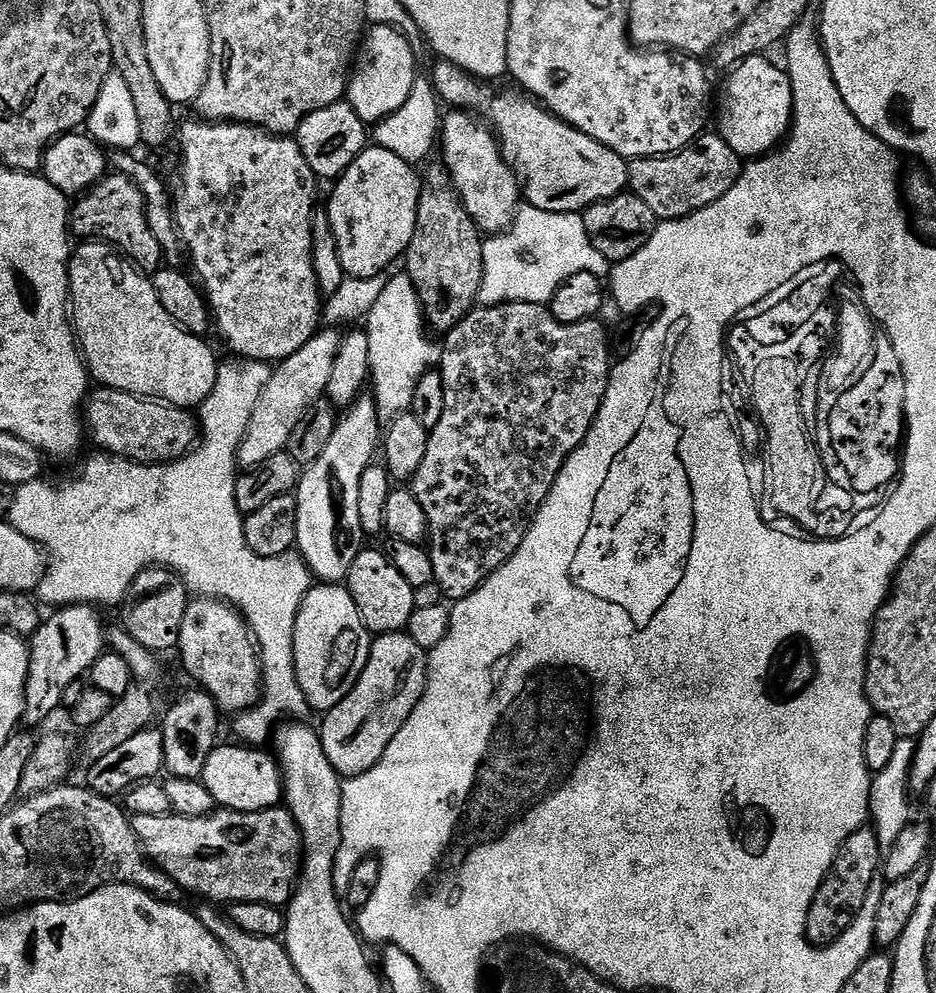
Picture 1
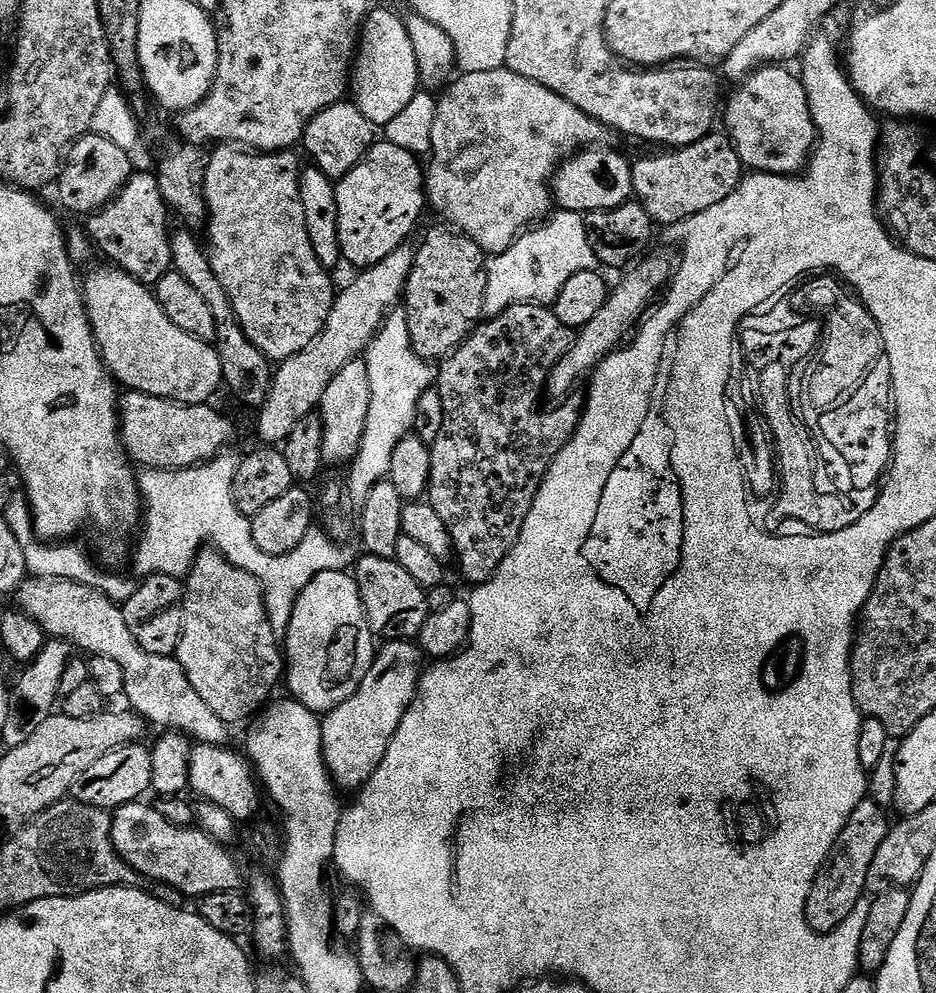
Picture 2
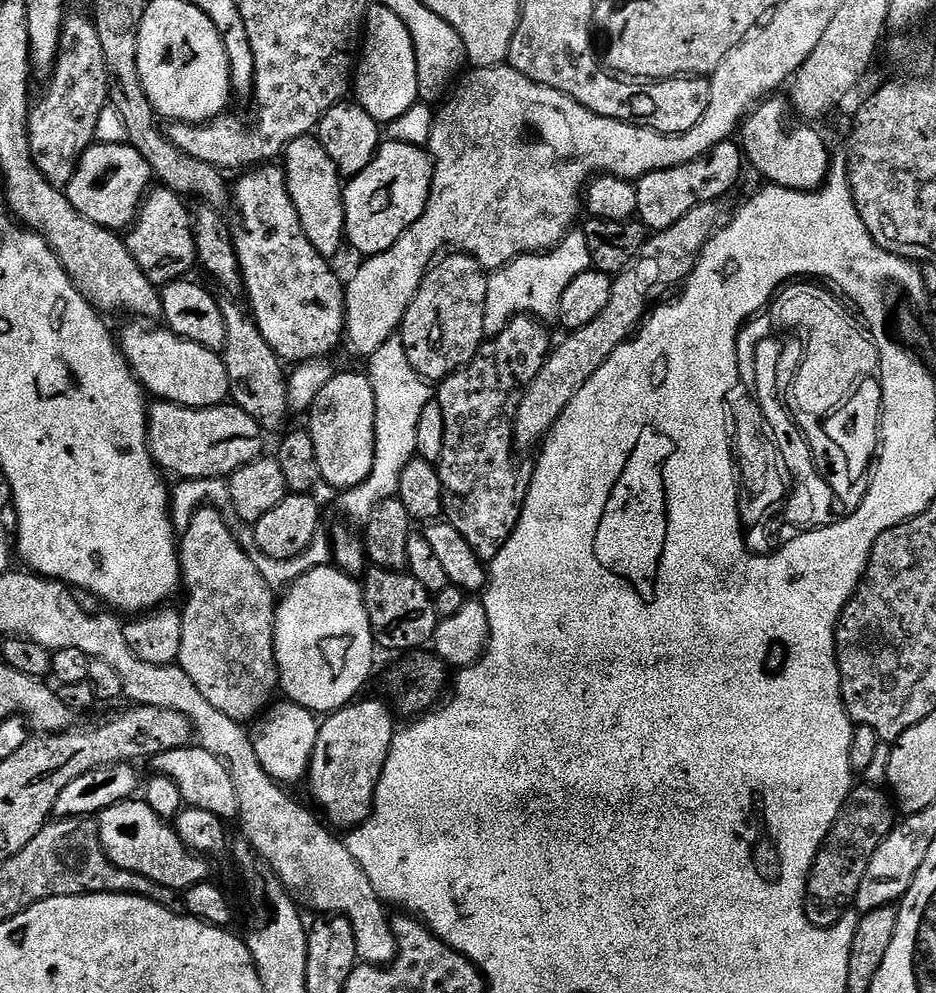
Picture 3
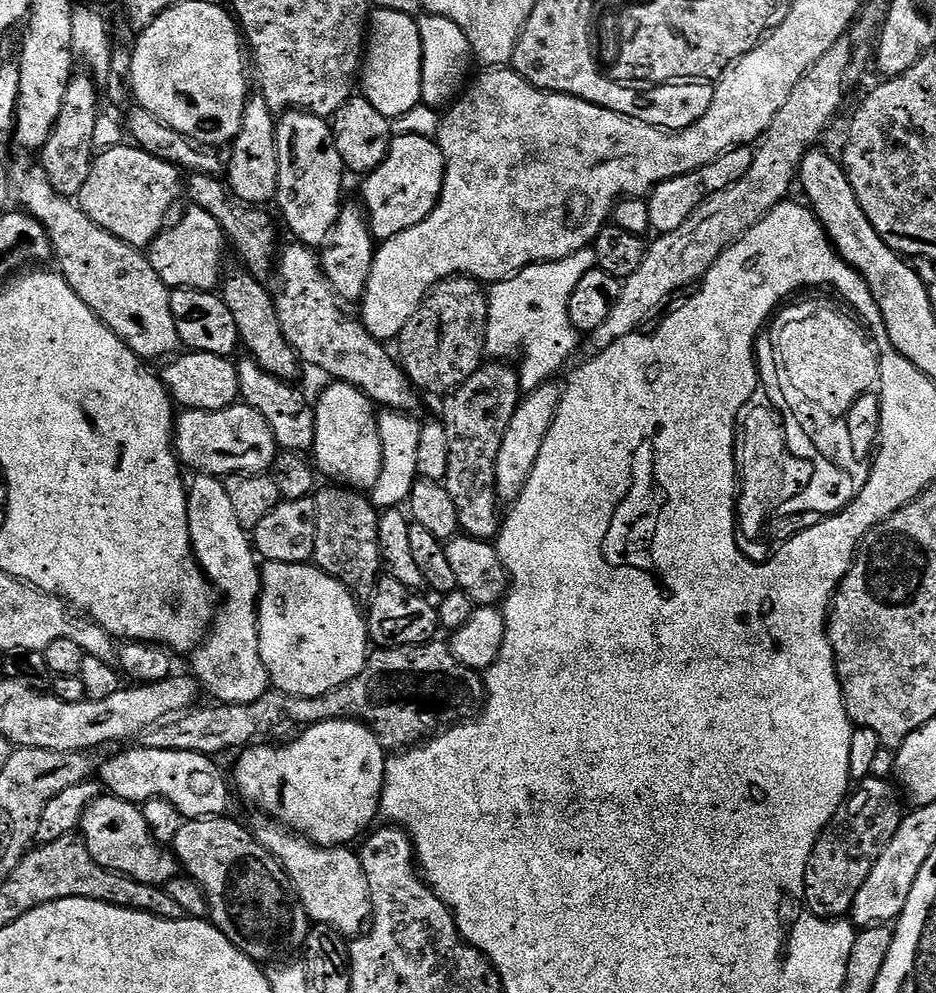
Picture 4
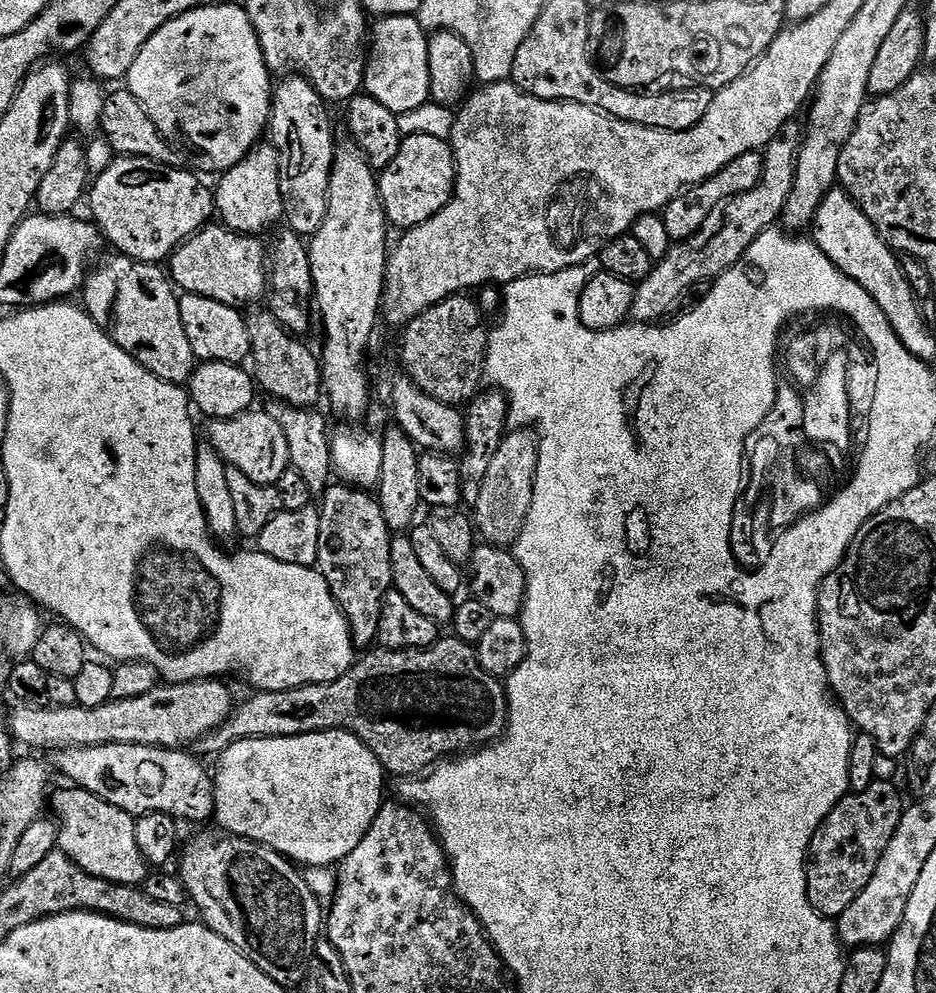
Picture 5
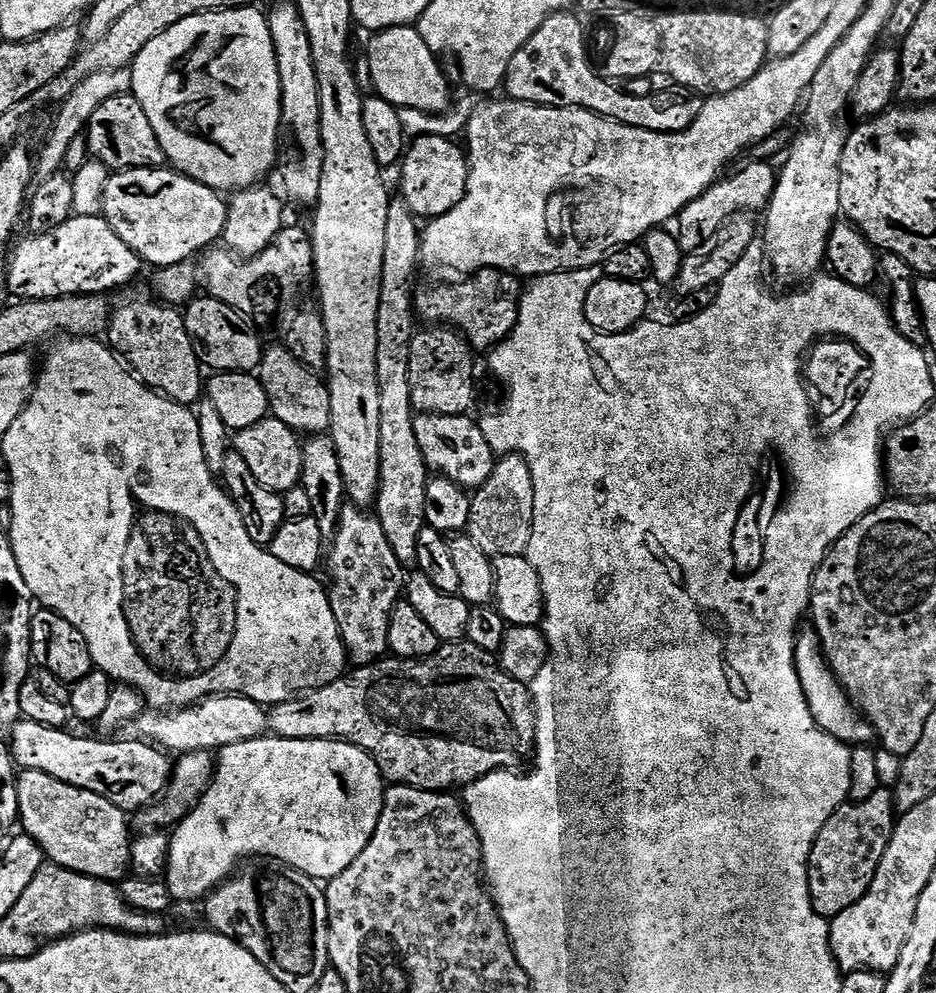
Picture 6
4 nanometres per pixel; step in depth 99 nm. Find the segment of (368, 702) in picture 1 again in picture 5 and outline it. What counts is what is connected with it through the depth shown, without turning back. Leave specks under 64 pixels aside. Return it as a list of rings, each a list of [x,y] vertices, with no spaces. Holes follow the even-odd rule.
[[[321,730],[301,736],[283,736],[282,738],[235,740],[226,751],[220,753],[218,763],[220,763],[220,769],[214,772],[214,783],[216,785],[215,823],[220,823],[227,835],[240,836],[243,840],[255,840],[257,844],[264,844],[267,848],[274,849],[281,856],[287,856],[289,860],[300,866],[339,865],[351,854],[354,846],[358,846],[358,842],[362,842],[362,838],[366,838],[374,818],[378,818],[381,806],[386,803],[386,796],[384,796],[386,773],[384,768],[378,762],[376,755],[357,736],[343,730]]]

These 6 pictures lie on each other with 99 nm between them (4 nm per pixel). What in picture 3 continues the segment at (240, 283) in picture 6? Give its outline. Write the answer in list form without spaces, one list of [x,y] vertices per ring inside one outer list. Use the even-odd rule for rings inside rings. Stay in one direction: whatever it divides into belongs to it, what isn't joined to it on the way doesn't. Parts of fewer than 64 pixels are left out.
[[[156,186],[149,191],[140,205],[139,213],[126,232],[126,243],[134,262],[150,278],[150,282],[163,286],[172,280],[183,280],[193,267],[197,267],[196,246],[192,233],[192,213],[185,197],[174,190]]]

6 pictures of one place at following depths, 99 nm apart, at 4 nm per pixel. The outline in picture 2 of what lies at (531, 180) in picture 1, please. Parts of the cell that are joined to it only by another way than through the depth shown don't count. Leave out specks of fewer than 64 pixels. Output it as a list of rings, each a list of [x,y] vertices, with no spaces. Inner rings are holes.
[[[604,150],[577,152],[556,169],[550,187],[557,209],[587,214],[598,210],[614,210],[633,199],[630,160],[616,152],[600,151]]]

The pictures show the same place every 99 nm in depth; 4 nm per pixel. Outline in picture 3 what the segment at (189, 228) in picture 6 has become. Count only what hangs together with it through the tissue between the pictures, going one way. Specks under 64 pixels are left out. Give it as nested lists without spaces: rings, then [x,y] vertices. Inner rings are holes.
[[[93,142],[80,155],[74,178],[66,185],[66,195],[82,218],[90,218],[90,222],[109,230],[124,230],[136,219],[153,184],[154,177],[146,158],[142,158],[131,144]]]

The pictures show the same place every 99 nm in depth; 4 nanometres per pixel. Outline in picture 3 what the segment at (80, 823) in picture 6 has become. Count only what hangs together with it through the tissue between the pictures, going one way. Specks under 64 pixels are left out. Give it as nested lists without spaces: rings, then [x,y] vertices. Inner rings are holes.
[[[143,799],[123,800],[102,810],[98,813],[96,829],[114,866],[138,874],[142,878],[150,878],[150,882],[158,882],[158,886],[166,886],[183,893],[185,888],[209,879],[209,861],[191,848],[185,848],[175,827],[158,814],[154,814],[154,810],[150,810],[150,806],[145,804]]]

